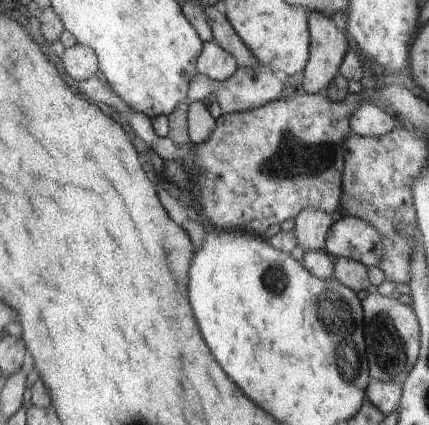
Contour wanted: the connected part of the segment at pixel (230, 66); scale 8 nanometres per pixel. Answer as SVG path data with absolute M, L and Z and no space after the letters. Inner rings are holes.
M215 39L204 43L204 51L201 52L196 65L205 77L213 81L222 82L231 77L239 67L237 60L223 49Z

